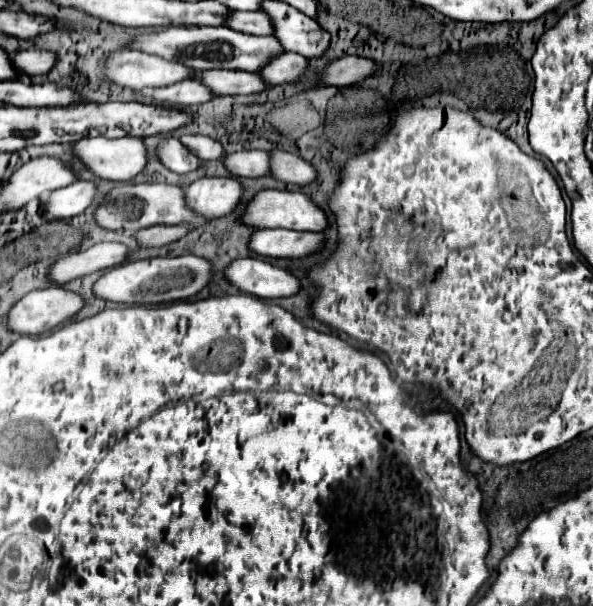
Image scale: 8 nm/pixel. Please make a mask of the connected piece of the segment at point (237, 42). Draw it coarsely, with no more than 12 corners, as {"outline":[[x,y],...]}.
{"outline":[[169,26],[129,46],[195,70],[255,72],[283,52],[273,36]]}

